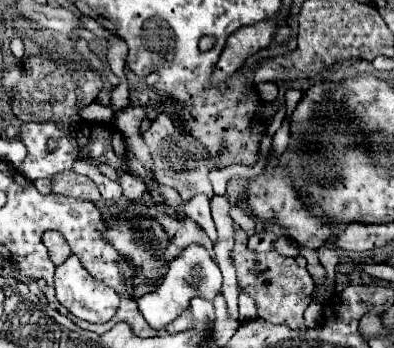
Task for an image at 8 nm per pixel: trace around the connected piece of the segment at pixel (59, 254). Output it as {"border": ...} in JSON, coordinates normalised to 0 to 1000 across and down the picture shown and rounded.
{"border":[[[119,667],[109,678],[109,701],[119,707],[124,718],[124,741],[135,759],[160,759],[175,736],[175,707],[160,684],[160,672],[145,672],[145,667]]]}

